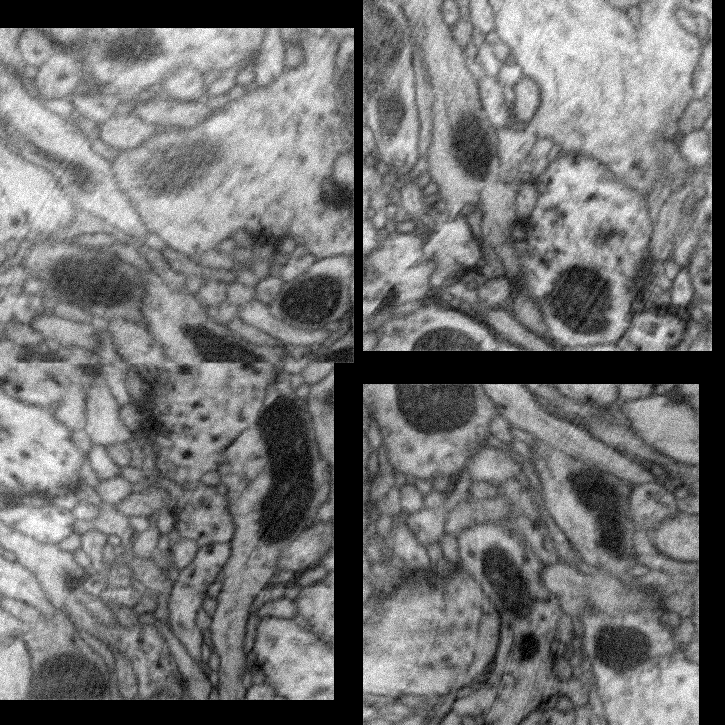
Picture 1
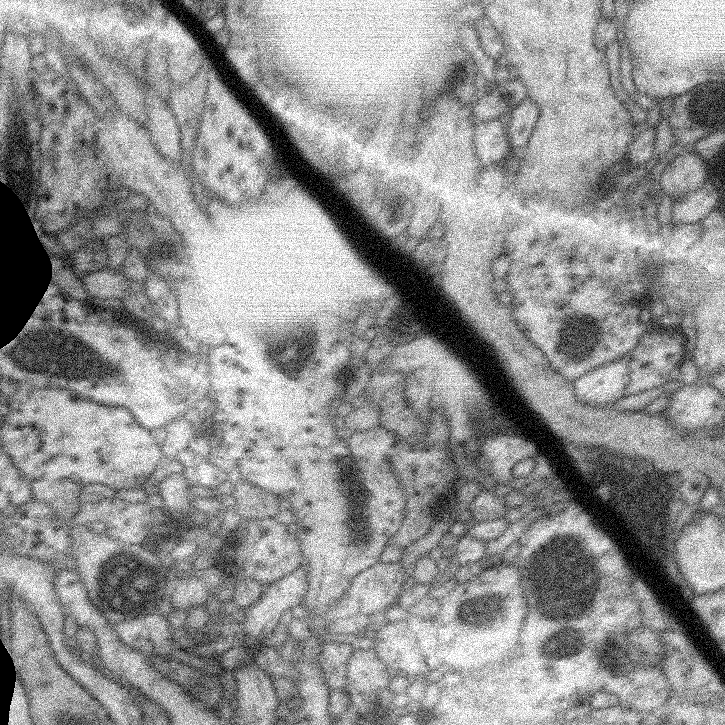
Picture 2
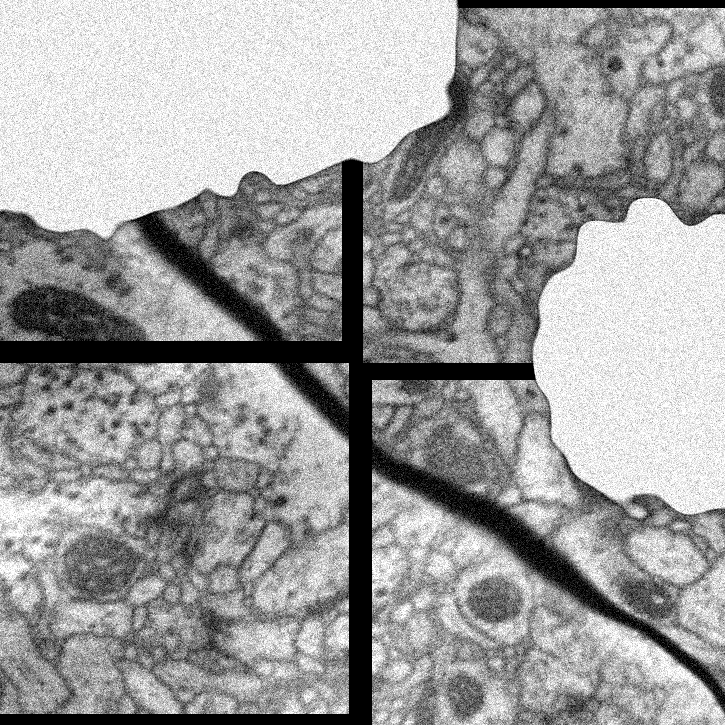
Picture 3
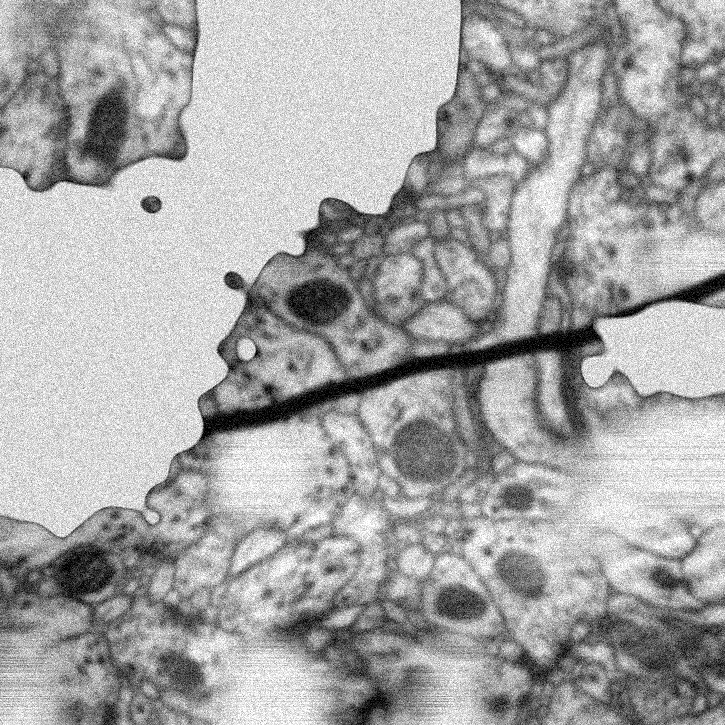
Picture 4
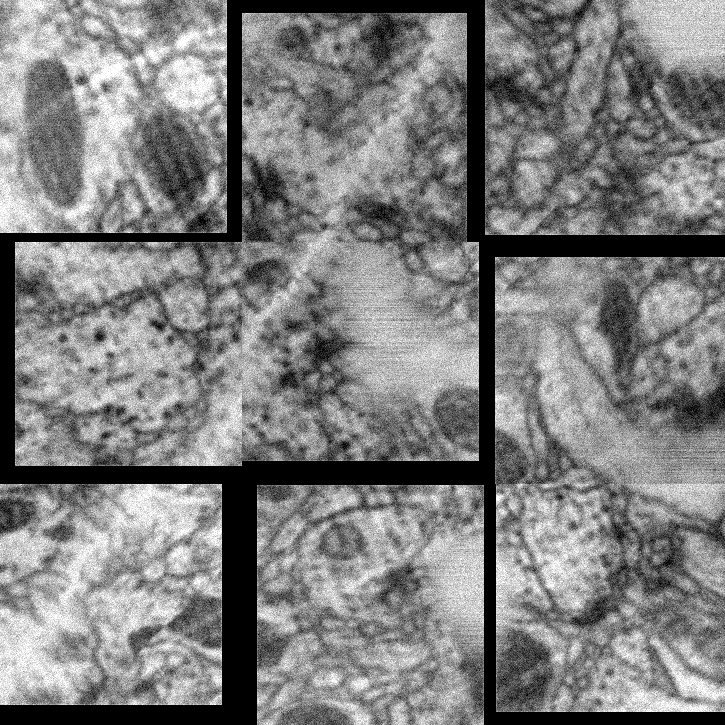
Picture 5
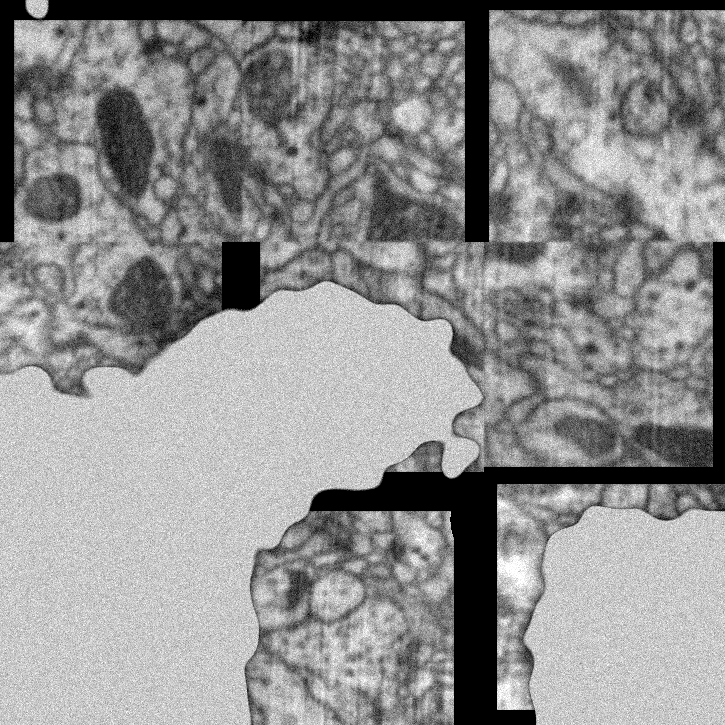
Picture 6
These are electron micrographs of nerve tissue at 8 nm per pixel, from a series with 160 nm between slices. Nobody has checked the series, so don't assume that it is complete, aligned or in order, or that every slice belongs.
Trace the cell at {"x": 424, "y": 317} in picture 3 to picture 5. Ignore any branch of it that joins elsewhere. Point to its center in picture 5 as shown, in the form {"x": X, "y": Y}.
{"x": 443, "y": 255}

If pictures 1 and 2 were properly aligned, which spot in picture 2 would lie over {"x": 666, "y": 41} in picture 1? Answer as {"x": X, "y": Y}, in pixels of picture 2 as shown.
{"x": 611, "y": 111}

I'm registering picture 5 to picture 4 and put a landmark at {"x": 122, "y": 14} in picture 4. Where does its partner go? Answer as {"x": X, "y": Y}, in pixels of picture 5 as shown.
{"x": 42, "y": 21}

